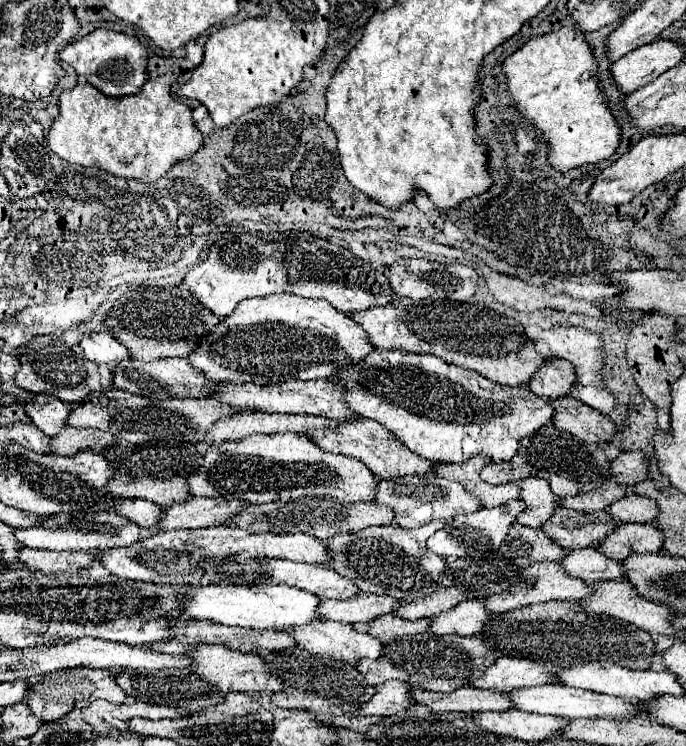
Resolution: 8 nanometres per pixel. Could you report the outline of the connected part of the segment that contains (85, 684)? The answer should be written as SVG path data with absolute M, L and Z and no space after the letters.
M73 668L73 670L57 670L51 674L45 674L37 678L37 682L29 684L27 698L23 700L31 714L43 722L53 722L73 708L85 708L93 700L109 700L113 704L123 704L125 702L125 692L115 684L113 674L107 670L93 670L93 668Z

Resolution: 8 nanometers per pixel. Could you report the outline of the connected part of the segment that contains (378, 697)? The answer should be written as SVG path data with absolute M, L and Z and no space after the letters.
M387 680L377 686L377 692L367 704L361 704L361 708L357 708L357 714L359 716L391 716L401 710L407 710L407 706L411 704L407 696L409 690L411 690L409 684Z

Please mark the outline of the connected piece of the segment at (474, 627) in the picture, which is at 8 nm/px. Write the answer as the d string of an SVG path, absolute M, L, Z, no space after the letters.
M465 600L439 616L433 616L429 622L429 632L437 636L455 634L455 636L471 636L481 632L489 612L483 606L483 600Z

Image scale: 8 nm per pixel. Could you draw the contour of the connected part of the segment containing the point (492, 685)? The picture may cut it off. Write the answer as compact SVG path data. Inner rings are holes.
M501 656L483 672L481 678L473 682L473 686L497 690L497 692L509 692L513 688L539 686L549 682L557 682L557 680L553 680L553 674L543 666L523 658Z

